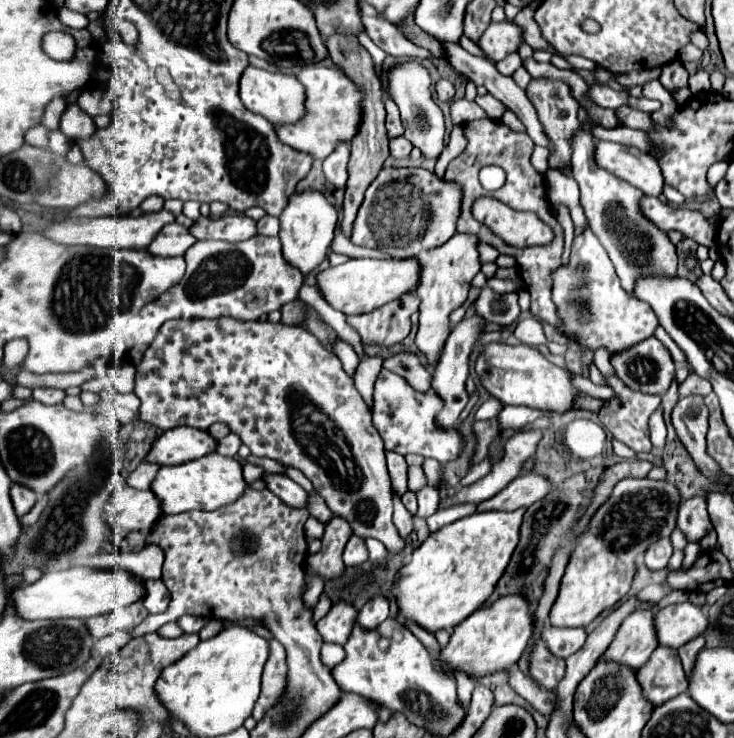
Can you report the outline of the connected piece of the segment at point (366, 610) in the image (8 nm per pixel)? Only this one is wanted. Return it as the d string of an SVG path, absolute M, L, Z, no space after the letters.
M375 594L361 610L359 610L359 624L363 628L377 628L389 616L389 598Z

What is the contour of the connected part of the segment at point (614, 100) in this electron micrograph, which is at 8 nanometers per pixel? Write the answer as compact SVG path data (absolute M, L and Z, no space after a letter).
M589 86L589 100L593 100L593 104L601 104L601 108L619 108L621 104L627 104L627 98L627 90L617 92L607 86Z

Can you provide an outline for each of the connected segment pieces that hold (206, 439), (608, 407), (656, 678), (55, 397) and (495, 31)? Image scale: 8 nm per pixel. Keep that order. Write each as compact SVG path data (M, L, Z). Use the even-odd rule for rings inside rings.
M181 426L163 432L155 440L145 462L155 462L159 466L177 466L213 454L215 450L217 450L217 440L207 430Z
M607 376L605 382L607 382L607 386L611 390L615 390L615 396L607 398L603 402L603 406L601 406L599 414L597 414L599 420L601 420L601 424L613 434L613 438L621 440L623 444L627 444L635 452L651 452L651 440L649 440L649 432L647 432L647 420L657 410L661 398L659 396L651 396L651 394L643 394L643 392L633 392L621 380L617 380L617 376Z
M659 646L653 652L651 660L637 670L637 680L643 688L643 694L655 706L661 706L667 700L683 694L689 684L677 650L669 646Z
M35 388L33 390L33 400L39 400L43 404L61 404L65 398L63 390L55 390L55 388Z
M511 20L505 22L491 22L491 26L483 32L483 36L477 40L477 46L483 50L483 54L499 62L507 54L515 52L521 44L521 28L515 26Z

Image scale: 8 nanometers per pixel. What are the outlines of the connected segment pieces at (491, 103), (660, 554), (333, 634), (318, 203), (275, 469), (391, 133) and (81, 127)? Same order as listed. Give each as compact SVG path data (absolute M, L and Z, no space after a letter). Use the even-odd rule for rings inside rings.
M490 93L477 95L475 102L477 102L477 104L487 112L487 116L493 118L493 120L499 120L499 118L503 116L503 112L505 112L505 104L501 104L501 102L499 102L497 98L493 98Z
M669 538L657 540L657 542L651 544L649 550L645 552L645 566L647 566L649 570L663 570L663 568L667 568L667 562L669 562L669 558L671 558L671 552L673 552L673 548L671 548Z
M339 602L329 610L325 618L317 622L317 632L321 634L323 642L345 646L345 640L351 634L355 618L357 618L357 610L345 602Z
M309 190L303 194L293 194L289 198L285 212L281 214L279 240L283 246L285 260L293 268L301 270L303 276L311 274L327 258L327 248L335 236L335 226L337 226L337 212L321 192Z
M249 455L246 458L246 462L251 462L252 464L261 466L265 472L269 473L285 473L285 467L280 462L277 462L273 459L266 458L266 457L255 457L253 455Z
M385 100L385 108L387 108L387 122L385 122L385 128L387 128L387 138L397 138L397 136L403 136L403 126L401 126L401 118L399 118L399 108L393 104L393 100Z
M73 102L73 104L69 104L69 106L65 108L65 112L63 112L63 116L61 116L61 126L59 126L59 130L61 130L69 140L77 142L77 140L81 140L81 138L89 138L89 136L97 130L97 126L93 124L91 116L87 116L87 114L79 108L79 104Z

